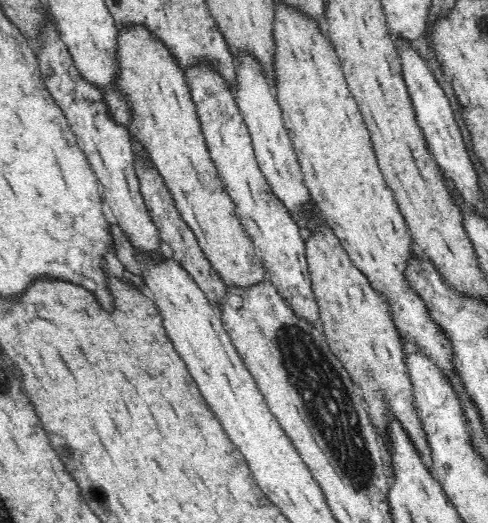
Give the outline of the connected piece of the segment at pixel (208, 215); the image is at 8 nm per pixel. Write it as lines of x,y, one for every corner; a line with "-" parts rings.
122,25
119,27
119,35
116,40
118,40
118,51
116,52
118,52
120,71
112,86
124,94
124,98
128,100
128,104
132,108
132,119
128,123
128,131
134,139
138,138
136,143
142,144
144,150
148,152
150,160
172,194
181,218
194,232
206,260
216,270
216,274
220,276
226,287
250,287
254,283
264,281
263,260
259,257
254,243
240,223
235,212
234,202
227,194
217,167
209,154
184,71
178,67
178,62
168,48
143,25

